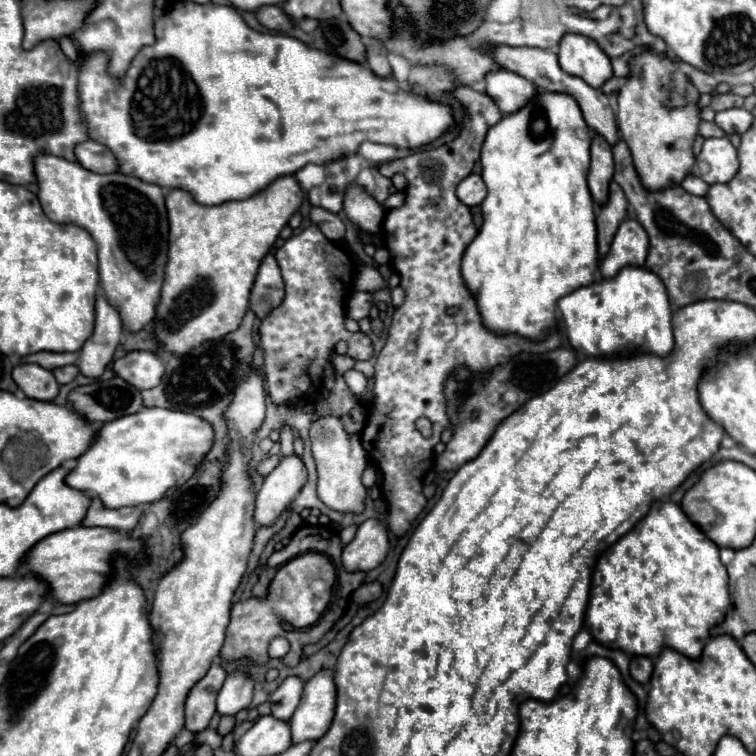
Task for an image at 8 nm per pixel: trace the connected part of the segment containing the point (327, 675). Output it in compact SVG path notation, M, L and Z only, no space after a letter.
M322 668L314 674L306 686L302 700L290 718L292 726L292 742L318 740L332 724L332 716L336 710L336 684L334 670Z

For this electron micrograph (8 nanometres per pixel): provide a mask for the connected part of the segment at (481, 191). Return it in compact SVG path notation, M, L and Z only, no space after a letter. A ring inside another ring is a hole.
M470 174L468 178L464 178L458 188L456 188L456 196L466 204L466 206L478 206L482 204L482 200L486 198L486 184L478 174Z

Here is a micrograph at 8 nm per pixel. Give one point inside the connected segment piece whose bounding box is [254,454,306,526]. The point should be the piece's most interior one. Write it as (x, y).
(282, 484)

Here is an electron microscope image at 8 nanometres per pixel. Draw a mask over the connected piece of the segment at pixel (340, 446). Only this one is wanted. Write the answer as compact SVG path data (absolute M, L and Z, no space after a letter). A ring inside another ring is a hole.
M326 414L312 422L310 442L312 442L312 456L316 460L316 470L318 470L318 498L328 508L338 512L362 512L366 488L362 486L360 478L364 468L368 466L368 454L364 452L360 436L348 434L338 416Z

